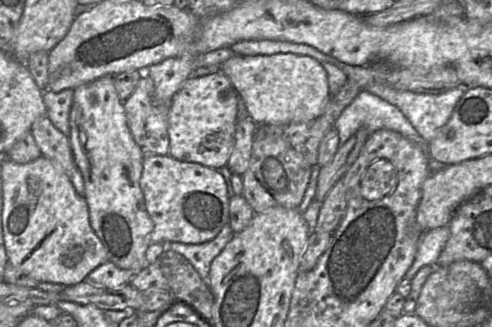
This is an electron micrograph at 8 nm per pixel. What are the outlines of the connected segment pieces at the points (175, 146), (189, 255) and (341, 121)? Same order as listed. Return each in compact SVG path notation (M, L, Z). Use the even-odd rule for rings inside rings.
M221 71L189 77L171 100L168 115L169 155L214 169L227 165L234 146L238 94Z
M227 222L219 234L212 240L201 244L171 242L166 245L168 250L182 255L193 266L208 288L211 286L209 272L212 261L222 252L233 236Z
M366 90L359 92L346 107L335 122L334 128L338 132L340 146L360 128L365 128L369 133L384 128L400 133L428 153L428 144L405 115L388 101Z

